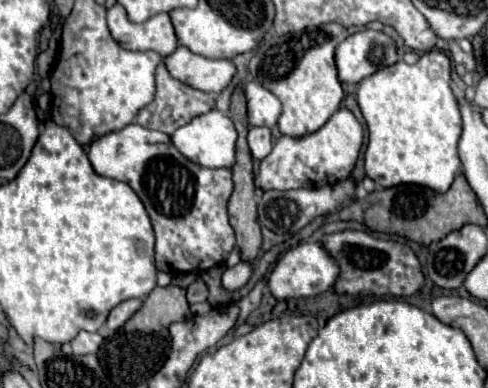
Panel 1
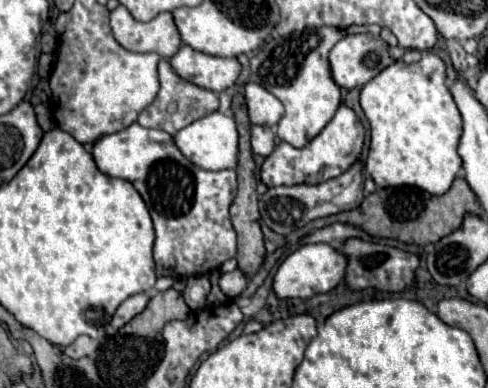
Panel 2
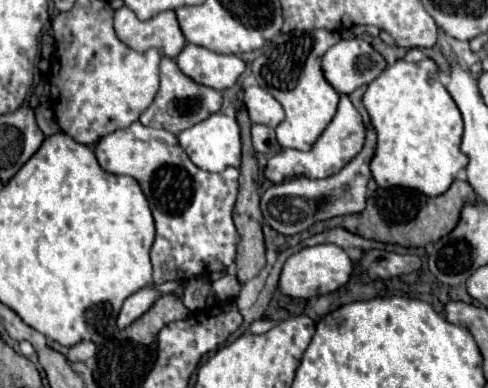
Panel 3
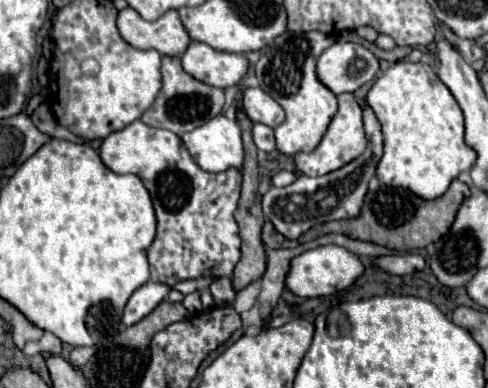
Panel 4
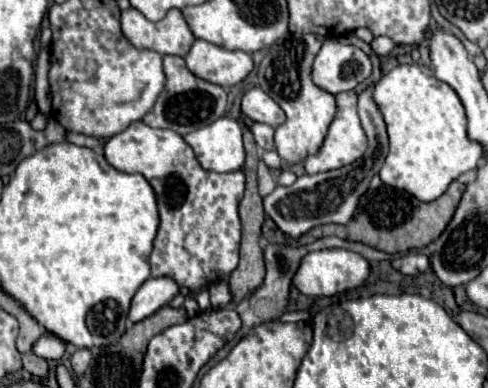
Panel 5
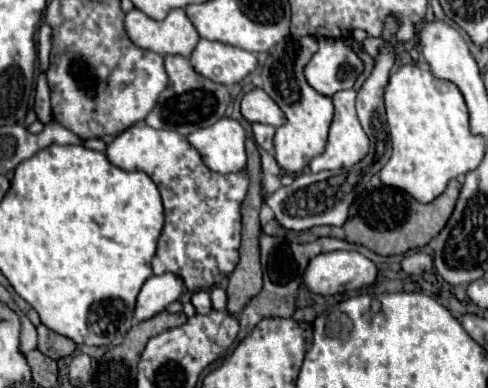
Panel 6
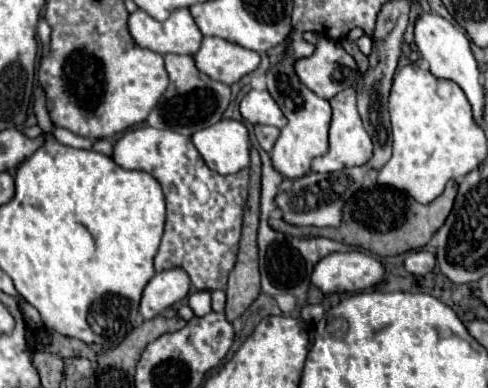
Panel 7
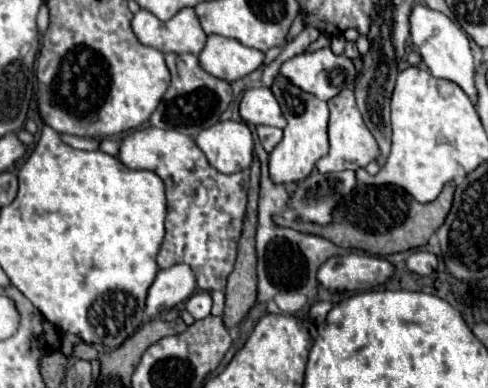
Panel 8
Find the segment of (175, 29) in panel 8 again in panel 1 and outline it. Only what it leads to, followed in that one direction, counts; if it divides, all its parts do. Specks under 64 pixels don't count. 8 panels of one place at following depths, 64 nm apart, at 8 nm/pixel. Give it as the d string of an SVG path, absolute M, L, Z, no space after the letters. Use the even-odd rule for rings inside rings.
M116 4L108 10L108 28L114 40L126 50L154 50L162 58L178 48L178 38L168 14L156 14L142 24L128 20L124 6Z

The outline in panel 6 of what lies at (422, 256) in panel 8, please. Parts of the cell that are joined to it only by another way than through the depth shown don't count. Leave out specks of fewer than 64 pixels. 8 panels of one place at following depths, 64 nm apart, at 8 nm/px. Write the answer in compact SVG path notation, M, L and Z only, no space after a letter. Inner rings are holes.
M414 252L402 260L402 268L408 274L424 274L432 270L432 258L426 252Z

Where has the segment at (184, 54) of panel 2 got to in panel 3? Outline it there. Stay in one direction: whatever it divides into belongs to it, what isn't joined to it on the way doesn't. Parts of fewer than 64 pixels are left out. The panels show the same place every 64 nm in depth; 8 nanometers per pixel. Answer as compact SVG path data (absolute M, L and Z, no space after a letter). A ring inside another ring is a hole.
M186 44L176 62L188 78L214 90L232 88L246 68L244 60L238 56L218 54L196 44Z

